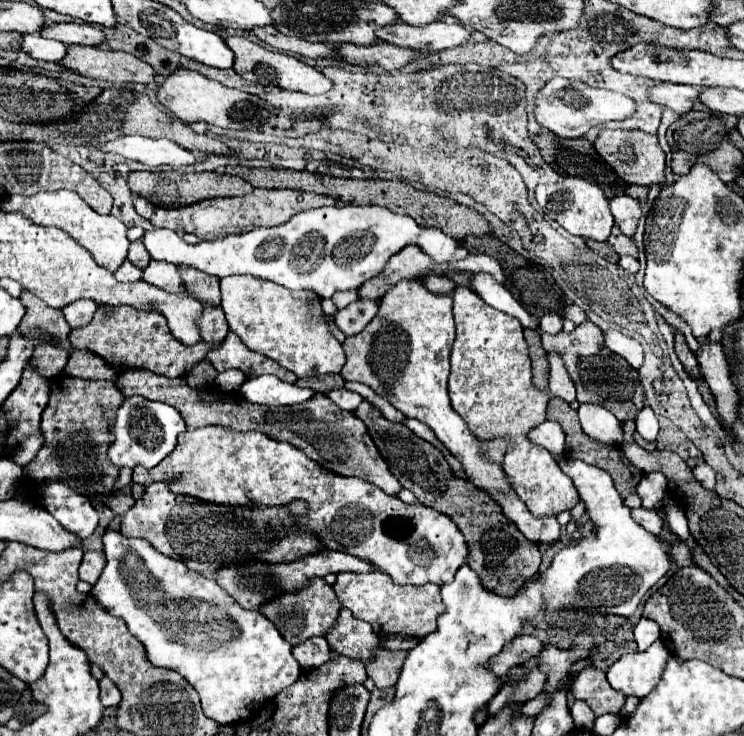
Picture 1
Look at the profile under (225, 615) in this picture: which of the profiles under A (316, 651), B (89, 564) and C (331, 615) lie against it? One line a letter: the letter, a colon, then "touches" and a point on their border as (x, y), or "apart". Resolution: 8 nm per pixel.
A: touches (296, 659)
B: touches (102, 568)
C: touches (275, 627)

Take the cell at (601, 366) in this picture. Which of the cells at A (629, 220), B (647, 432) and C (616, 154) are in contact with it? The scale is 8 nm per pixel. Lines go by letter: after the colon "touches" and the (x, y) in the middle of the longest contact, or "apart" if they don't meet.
A: apart
B: touches (638, 413)
C: apart

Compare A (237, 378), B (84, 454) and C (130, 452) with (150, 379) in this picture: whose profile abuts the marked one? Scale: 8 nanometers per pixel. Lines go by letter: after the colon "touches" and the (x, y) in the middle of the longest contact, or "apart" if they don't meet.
A: touches (224, 390)
B: touches (119, 389)
C: touches (164, 403)

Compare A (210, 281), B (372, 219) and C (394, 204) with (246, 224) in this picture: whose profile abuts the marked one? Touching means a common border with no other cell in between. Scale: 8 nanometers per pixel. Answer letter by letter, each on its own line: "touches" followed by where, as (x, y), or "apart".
A: apart
B: touches (269, 226)
C: touches (299, 190)

